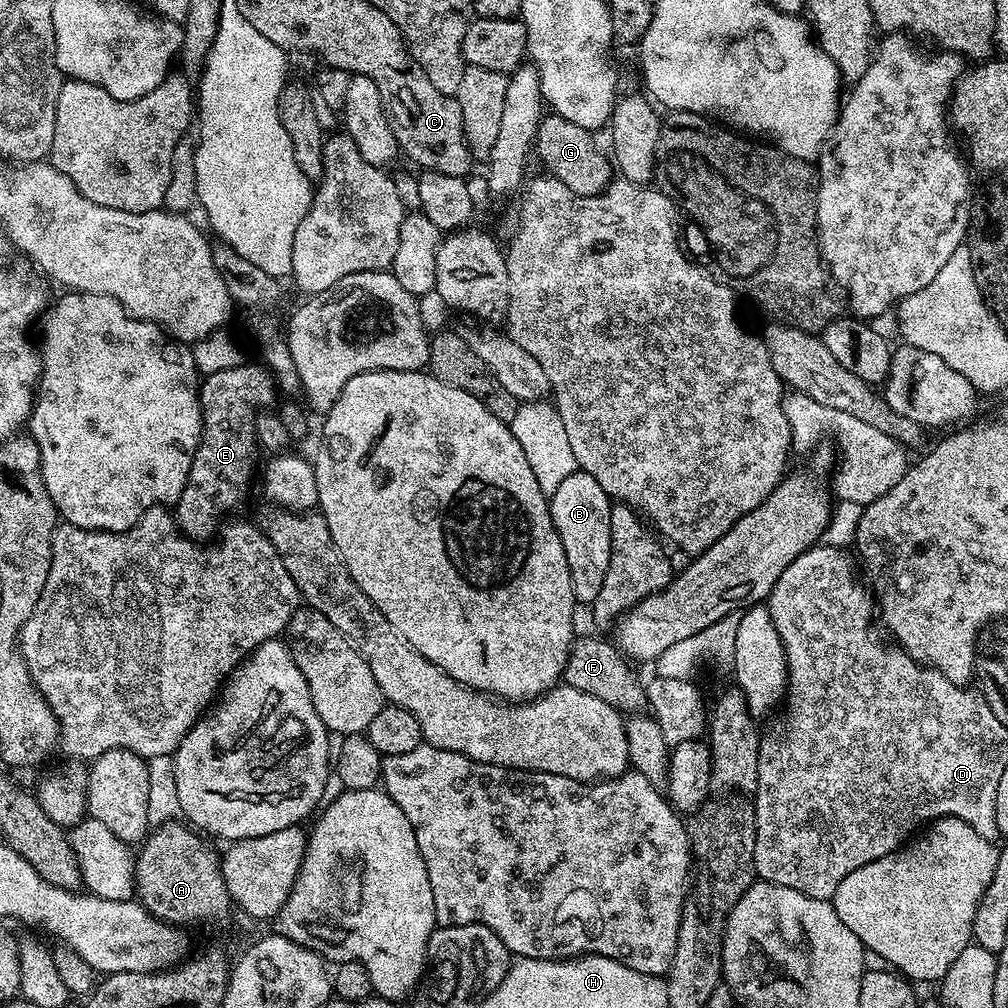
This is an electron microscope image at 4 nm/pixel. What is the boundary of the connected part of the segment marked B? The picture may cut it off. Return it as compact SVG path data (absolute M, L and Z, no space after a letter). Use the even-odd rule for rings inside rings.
M577 470L554 490L548 501L548 509L562 538L562 550L566 550L566 566L570 566L570 586L574 586L574 598L577 605L590 606L602 590L602 581L606 579L606 566L610 566L610 510L613 501L590 478L590 474Z

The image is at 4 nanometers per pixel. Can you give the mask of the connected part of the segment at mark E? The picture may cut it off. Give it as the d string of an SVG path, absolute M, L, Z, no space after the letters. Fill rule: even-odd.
M245 362L242 366L234 366L234 370L218 370L218 374L204 376L199 381L200 413L204 419L204 428L200 431L198 450L190 466L188 481L180 499L174 505L176 526L191 540L204 542L215 537L222 521L232 514L227 512L234 511L248 496L248 475L252 472L252 463L256 460L256 452L258 453L258 443L254 433L255 416L261 410L271 409L277 403L276 396L278 397L275 376L264 367L263 363L255 363Z

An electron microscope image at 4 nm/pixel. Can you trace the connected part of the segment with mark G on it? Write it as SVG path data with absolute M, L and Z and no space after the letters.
M555 114L545 115L536 131L534 152L537 157L540 155L541 162L548 167L545 168L547 175L562 182L562 186L570 186L570 190L579 196L597 196L614 179L613 161L604 157L603 150L596 145L592 136L595 135L589 129L574 126L574 122Z

